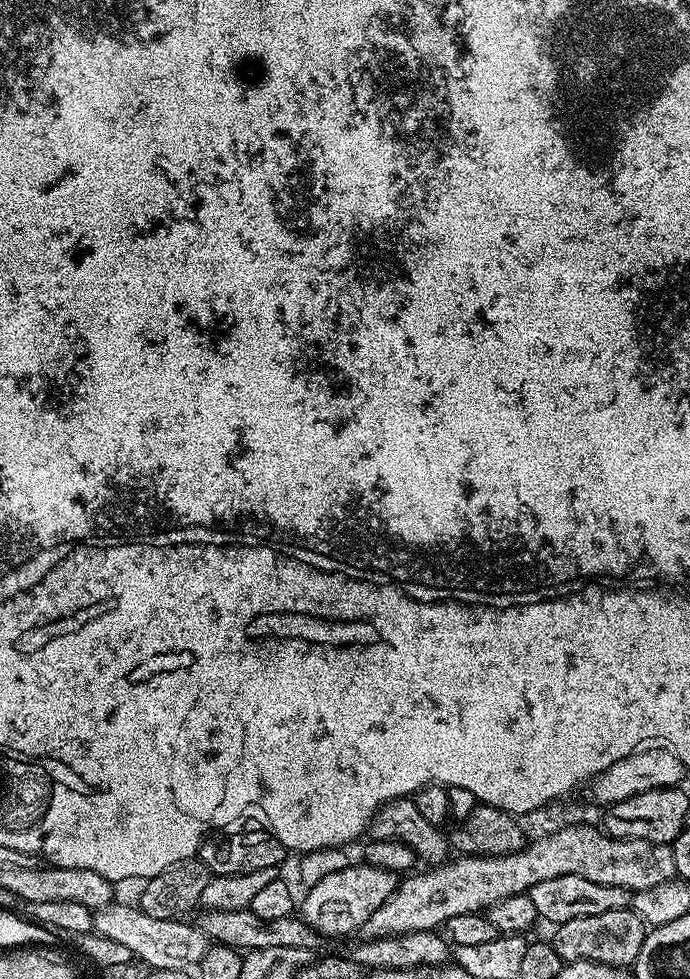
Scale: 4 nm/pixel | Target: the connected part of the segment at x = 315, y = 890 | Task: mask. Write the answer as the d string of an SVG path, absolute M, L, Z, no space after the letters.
M363 862L349 863L348 867L328 874L317 885L309 887L302 897L298 912L302 919L321 937L344 936L352 931L363 929L364 923L390 898L398 883L397 873L384 868L375 868L373 864Z

